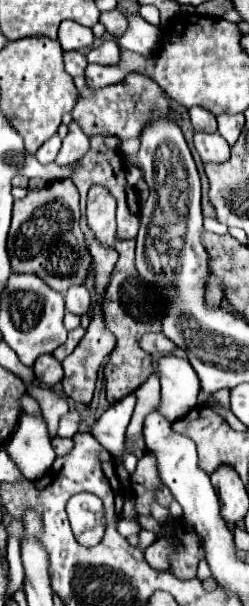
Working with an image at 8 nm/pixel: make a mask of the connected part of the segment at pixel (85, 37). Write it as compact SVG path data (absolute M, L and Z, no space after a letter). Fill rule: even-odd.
M62 21L58 29L58 41L64 51L78 51L78 49L90 47L94 41L94 35L92 35L92 29L82 27L76 21Z

